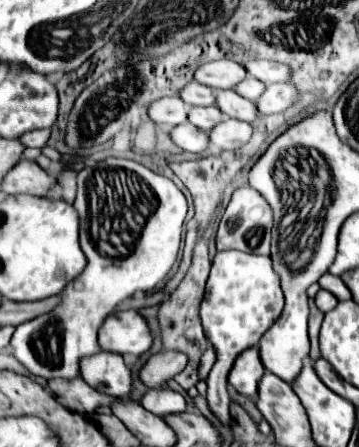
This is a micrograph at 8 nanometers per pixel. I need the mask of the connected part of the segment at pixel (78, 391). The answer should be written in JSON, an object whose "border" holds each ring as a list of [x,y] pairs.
{"border":[[[50,379],[48,389],[56,395],[56,399],[70,411],[92,417],[98,405],[112,405],[114,397],[98,393],[86,381],[78,379]]]}

